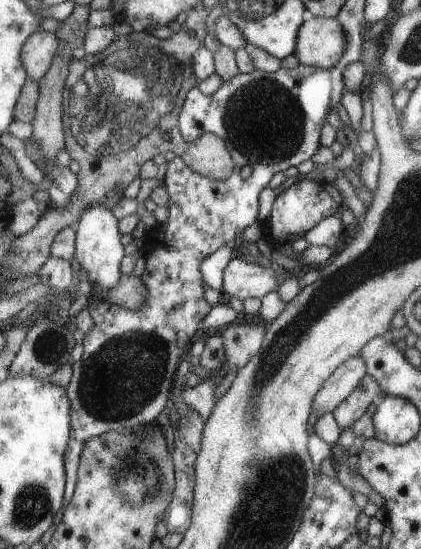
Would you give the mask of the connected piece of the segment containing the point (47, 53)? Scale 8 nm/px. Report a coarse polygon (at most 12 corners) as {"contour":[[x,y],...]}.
{"contour":[[38,30],[23,49],[31,78],[44,79],[58,53],[54,33]]}

